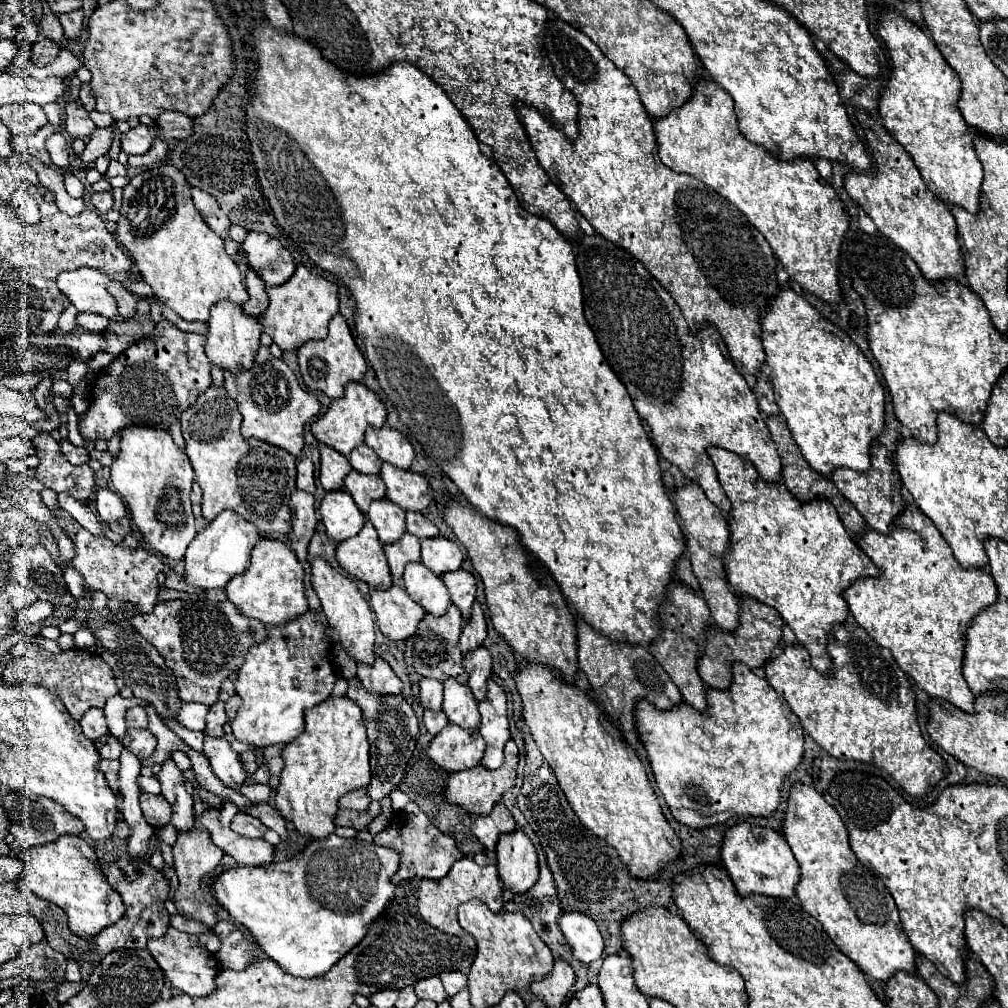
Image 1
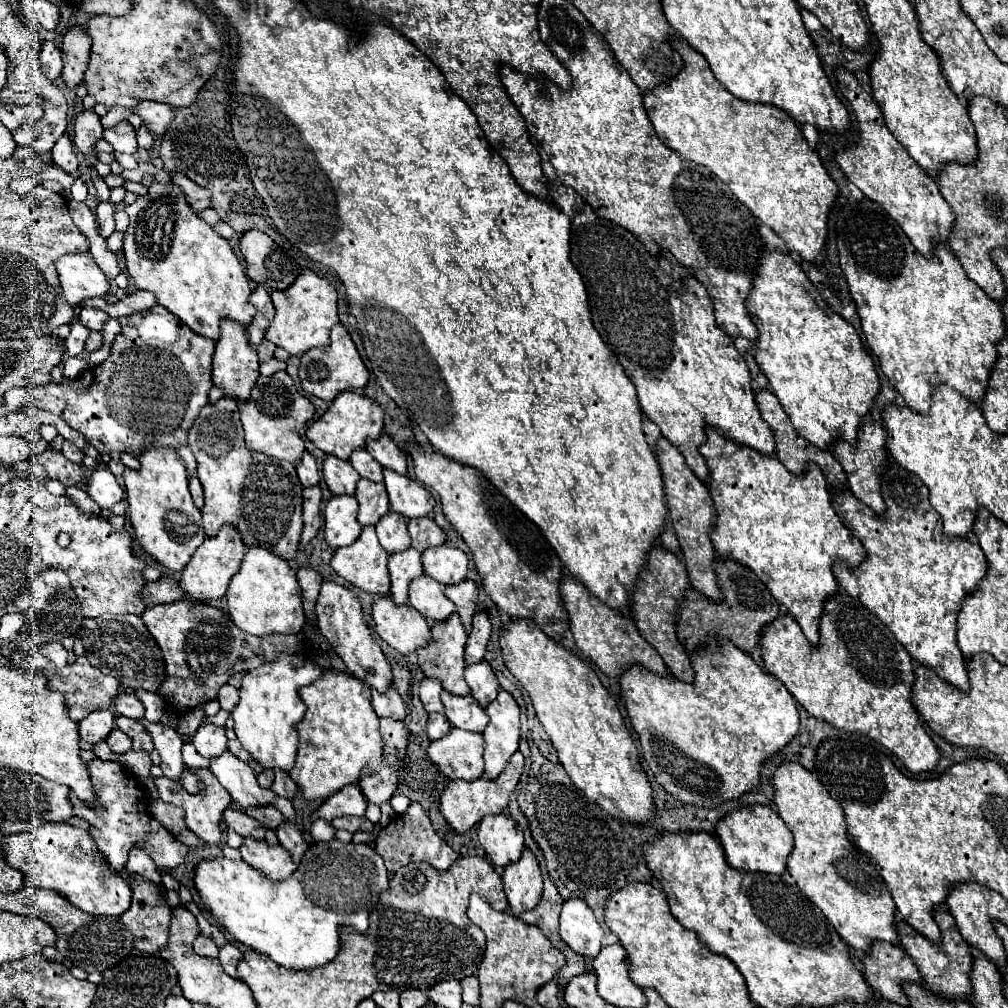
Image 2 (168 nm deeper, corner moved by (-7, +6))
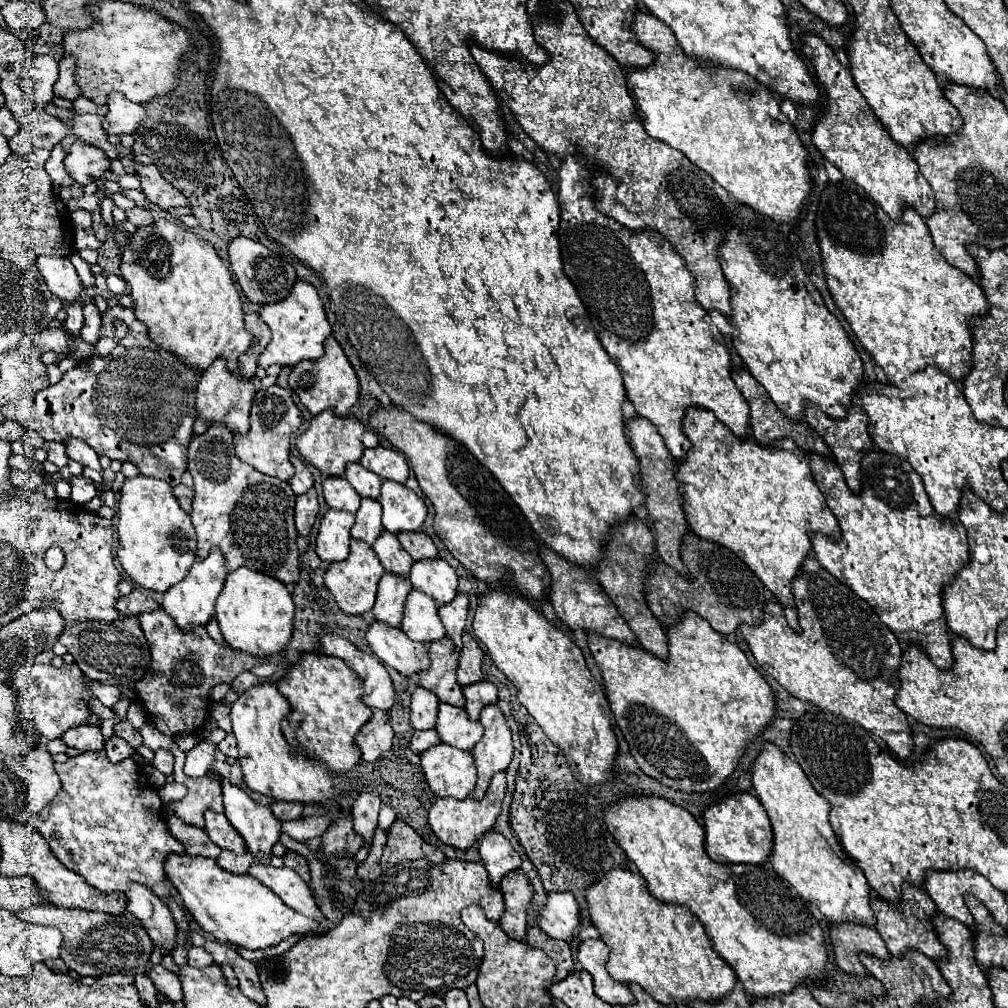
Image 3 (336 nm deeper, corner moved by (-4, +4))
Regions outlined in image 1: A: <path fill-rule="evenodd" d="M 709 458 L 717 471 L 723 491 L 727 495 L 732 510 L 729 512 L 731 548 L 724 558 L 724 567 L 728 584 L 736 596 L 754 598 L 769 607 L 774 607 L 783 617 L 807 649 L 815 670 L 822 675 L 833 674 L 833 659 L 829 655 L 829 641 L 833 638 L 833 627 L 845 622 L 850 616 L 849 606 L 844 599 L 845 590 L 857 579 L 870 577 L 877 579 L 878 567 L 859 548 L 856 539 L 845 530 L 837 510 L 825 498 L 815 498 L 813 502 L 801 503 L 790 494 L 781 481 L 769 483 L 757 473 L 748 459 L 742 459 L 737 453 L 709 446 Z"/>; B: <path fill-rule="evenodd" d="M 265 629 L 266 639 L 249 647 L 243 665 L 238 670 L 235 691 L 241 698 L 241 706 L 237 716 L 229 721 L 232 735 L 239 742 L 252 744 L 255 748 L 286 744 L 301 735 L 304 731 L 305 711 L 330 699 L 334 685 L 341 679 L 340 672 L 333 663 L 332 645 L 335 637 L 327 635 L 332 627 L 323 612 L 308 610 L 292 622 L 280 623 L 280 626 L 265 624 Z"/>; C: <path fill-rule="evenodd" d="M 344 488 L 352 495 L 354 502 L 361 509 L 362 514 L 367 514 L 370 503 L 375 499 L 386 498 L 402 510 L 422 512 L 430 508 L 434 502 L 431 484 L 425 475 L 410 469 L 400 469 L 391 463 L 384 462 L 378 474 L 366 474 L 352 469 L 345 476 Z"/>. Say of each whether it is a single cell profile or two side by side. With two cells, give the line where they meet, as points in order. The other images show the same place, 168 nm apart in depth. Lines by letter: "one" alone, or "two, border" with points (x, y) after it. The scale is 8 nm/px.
A: one
B: one
C: two, border (378, 473), (385, 485), (386, 497)

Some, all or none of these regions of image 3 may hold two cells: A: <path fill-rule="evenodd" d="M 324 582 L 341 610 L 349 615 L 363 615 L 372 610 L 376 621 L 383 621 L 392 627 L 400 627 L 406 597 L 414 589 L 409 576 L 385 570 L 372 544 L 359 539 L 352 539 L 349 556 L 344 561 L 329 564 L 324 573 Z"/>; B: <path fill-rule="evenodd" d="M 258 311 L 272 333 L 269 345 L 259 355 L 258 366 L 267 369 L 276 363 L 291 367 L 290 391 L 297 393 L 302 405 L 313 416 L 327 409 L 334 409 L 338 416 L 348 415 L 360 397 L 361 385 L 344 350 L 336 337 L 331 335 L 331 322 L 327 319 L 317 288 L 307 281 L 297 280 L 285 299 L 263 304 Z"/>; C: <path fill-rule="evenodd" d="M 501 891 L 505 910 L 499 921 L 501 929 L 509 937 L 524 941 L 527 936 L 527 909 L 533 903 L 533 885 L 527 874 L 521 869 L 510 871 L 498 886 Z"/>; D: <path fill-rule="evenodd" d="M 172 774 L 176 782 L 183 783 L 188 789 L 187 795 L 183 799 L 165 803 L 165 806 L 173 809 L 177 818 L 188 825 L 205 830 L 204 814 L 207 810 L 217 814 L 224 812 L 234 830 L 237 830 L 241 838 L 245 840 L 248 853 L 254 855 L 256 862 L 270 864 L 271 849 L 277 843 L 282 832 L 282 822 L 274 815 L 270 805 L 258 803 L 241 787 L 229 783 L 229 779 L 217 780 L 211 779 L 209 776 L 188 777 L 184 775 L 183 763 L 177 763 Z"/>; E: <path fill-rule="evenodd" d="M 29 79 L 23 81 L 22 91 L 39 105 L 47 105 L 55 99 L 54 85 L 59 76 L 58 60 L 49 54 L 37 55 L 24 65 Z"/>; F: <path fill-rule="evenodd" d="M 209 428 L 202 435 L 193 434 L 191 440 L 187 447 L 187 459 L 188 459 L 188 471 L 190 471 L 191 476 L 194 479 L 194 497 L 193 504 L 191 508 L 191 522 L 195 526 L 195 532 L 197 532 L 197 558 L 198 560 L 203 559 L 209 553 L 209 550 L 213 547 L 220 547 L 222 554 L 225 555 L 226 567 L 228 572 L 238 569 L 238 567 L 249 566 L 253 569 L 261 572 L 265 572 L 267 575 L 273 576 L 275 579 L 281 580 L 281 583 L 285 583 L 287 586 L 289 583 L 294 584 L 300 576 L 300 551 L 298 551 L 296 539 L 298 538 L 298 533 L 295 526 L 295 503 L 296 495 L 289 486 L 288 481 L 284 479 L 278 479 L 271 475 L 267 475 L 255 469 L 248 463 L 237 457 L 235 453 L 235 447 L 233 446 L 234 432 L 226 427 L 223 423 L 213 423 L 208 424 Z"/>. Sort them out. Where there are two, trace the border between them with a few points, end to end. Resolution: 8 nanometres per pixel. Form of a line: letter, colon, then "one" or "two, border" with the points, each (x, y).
A: two, border (385, 570), (378, 580), (372, 610)
B: two, border (330, 334), (322, 343), (323, 353), (321, 356), (313, 359), (303, 359), (291, 367)
C: one
D: two, border (220, 780), (222, 796), (224, 811)
E: one
F: one

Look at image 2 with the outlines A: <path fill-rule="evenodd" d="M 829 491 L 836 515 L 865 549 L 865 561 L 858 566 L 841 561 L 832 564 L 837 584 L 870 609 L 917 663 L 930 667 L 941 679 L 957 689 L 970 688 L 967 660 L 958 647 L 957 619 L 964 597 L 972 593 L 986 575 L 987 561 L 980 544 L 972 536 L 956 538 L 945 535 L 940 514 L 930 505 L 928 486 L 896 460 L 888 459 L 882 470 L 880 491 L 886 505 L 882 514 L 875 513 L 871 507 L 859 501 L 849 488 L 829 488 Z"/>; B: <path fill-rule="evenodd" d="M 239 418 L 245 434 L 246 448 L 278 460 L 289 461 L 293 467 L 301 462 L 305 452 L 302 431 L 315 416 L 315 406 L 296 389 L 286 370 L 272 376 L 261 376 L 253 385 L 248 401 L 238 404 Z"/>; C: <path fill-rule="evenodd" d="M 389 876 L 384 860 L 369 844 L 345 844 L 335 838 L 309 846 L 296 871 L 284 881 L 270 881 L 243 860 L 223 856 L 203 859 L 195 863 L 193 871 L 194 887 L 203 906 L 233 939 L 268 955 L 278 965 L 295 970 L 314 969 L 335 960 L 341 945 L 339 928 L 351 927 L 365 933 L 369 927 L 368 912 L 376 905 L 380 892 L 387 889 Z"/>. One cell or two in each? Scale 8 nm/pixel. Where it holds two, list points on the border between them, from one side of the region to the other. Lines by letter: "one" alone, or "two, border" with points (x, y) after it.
A: one
B: one
C: one

